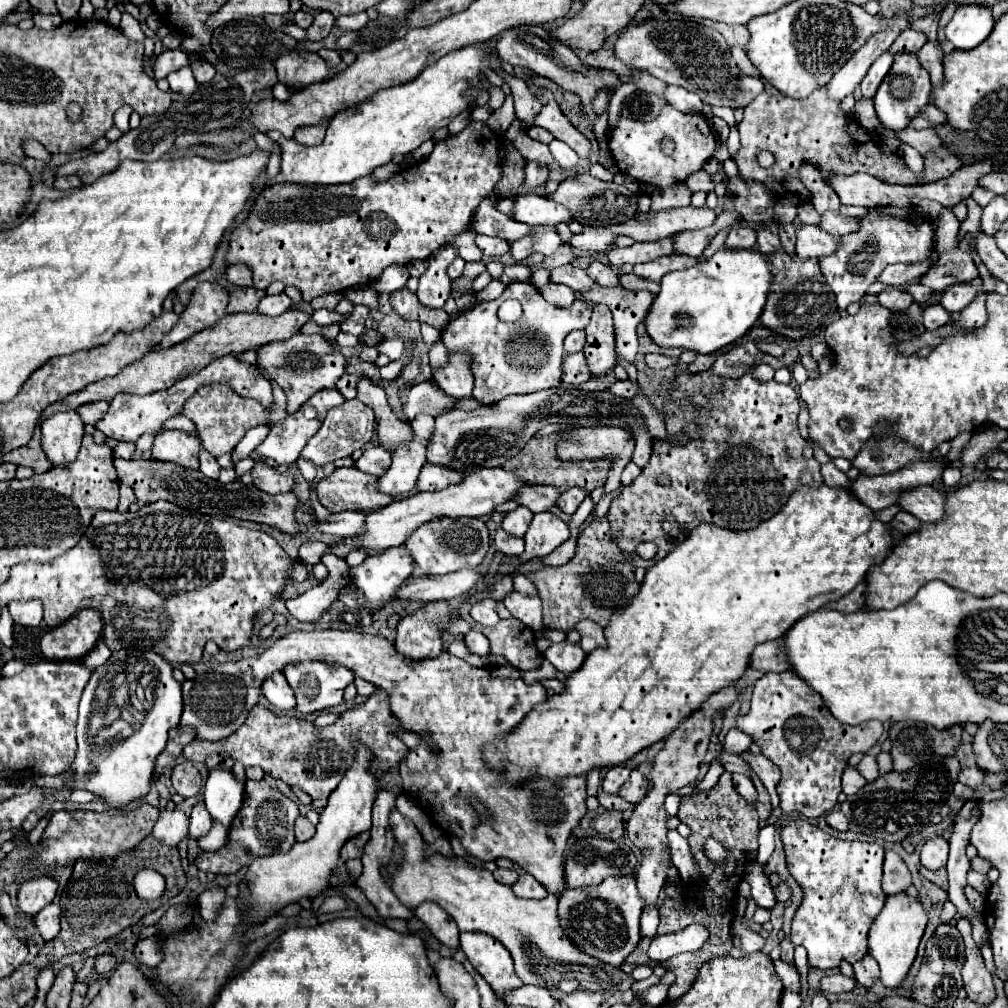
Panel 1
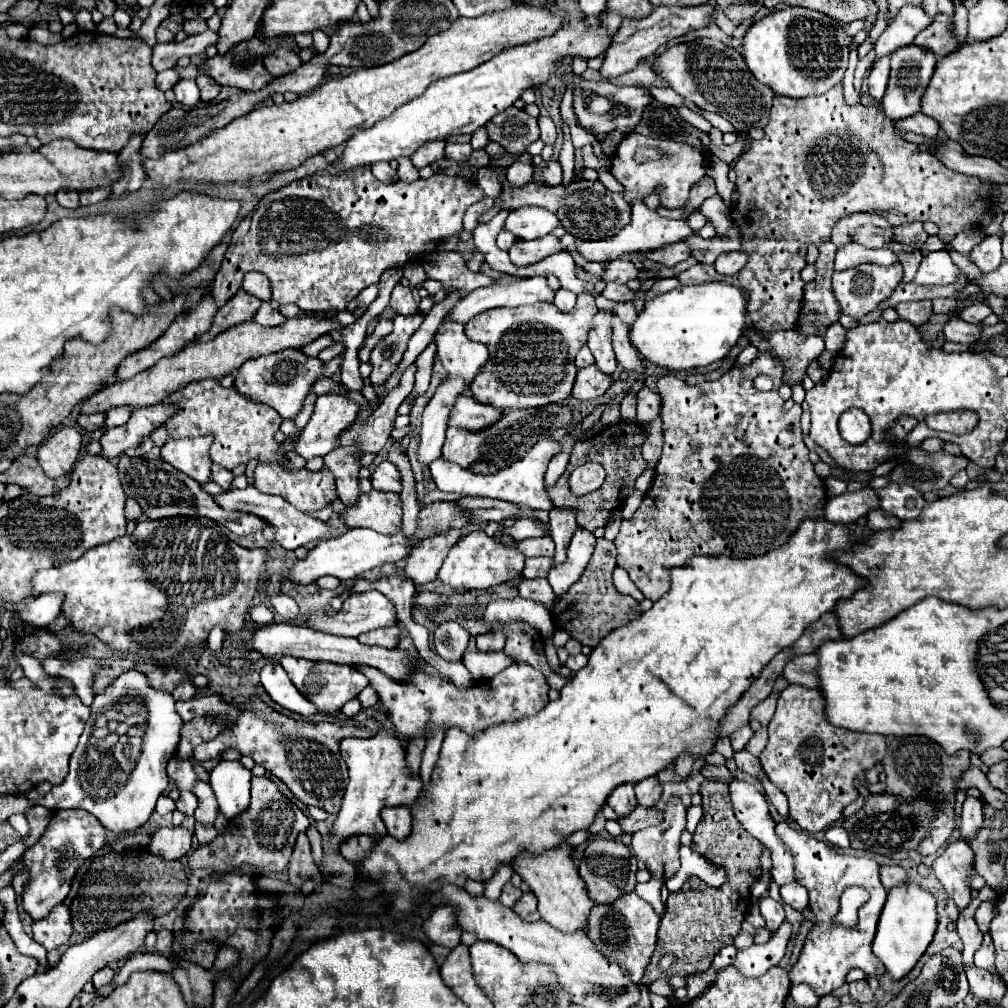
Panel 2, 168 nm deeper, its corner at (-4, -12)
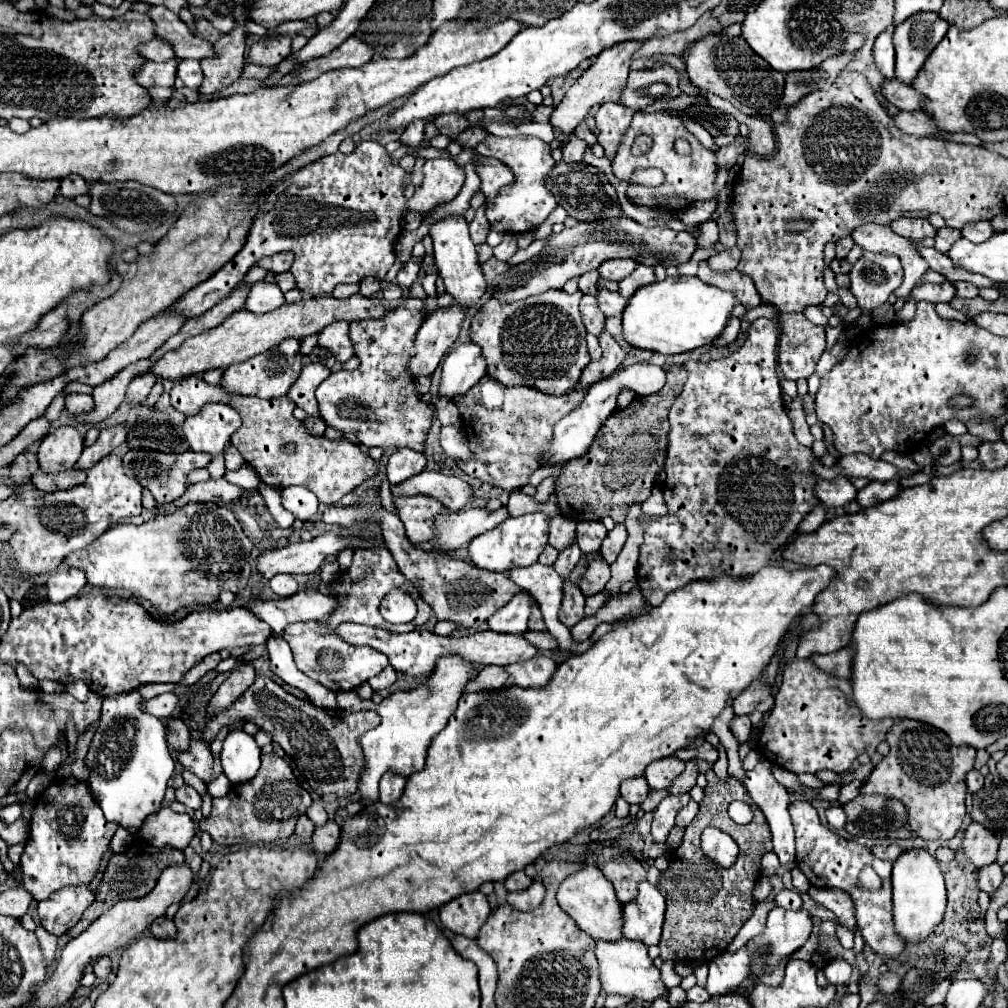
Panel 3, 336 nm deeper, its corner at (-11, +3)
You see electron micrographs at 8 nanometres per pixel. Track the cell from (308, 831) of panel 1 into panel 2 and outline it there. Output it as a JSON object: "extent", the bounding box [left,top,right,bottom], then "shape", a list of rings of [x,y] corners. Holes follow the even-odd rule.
{"extent":[288,832,316,878],"shape":[[[304,832],[298,834],[298,838],[296,838],[296,846],[294,846],[288,868],[298,878],[310,878],[312,874],[316,874],[316,864],[314,864],[312,854],[310,854],[310,842],[308,842]]]}

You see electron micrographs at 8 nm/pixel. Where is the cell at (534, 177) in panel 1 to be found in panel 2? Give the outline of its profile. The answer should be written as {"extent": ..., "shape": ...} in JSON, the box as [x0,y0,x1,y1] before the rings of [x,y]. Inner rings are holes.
{"extent":[540,162,562,186],"shape":[[[546,162],[546,166],[540,170],[540,180],[544,180],[550,186],[562,184],[562,164],[560,162]]]}

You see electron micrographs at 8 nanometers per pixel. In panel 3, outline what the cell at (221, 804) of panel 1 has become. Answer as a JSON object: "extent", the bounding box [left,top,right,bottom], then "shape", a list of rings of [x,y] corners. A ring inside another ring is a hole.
{"extent":[221,729,261,785],"shape":[[[241,729],[231,731],[223,741],[221,751],[221,765],[223,773],[231,781],[231,785],[241,785],[251,781],[259,771],[261,749],[257,747],[255,739]]]}

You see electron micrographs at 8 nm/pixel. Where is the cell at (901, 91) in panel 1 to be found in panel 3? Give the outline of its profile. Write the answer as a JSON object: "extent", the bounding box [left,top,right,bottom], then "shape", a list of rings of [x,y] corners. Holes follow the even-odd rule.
{"extent":[895,13,949,85],"shape":[[[919,13],[895,27],[895,77],[911,85],[931,51],[941,43],[949,25],[937,13]]]}

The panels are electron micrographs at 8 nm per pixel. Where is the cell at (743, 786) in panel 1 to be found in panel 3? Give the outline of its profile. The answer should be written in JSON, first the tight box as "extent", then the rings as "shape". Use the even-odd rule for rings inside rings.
{"extent":[743,761,795,865],"shape":[[[761,761],[757,763],[755,769],[751,771],[745,771],[745,777],[743,777],[743,785],[749,793],[749,797],[753,799],[753,803],[763,811],[769,827],[771,827],[771,833],[773,833],[773,851],[777,853],[781,865],[791,865],[795,863],[795,831],[793,831],[793,823],[791,823],[791,817],[787,813],[787,807],[789,807],[789,793],[783,785],[779,785],[771,773],[771,763],[769,761]]]}

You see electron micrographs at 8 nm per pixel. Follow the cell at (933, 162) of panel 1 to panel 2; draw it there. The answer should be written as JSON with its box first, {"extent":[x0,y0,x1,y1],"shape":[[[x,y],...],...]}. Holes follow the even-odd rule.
{"extent":[730,84,992,334],"shape":[[[838,84],[836,88],[830,88],[828,92],[824,92],[820,96],[808,96],[808,98],[774,96],[770,122],[764,128],[764,138],[752,142],[752,146],[734,162],[734,172],[738,176],[738,180],[736,180],[738,204],[734,204],[730,216],[732,216],[732,222],[736,224],[736,228],[740,230],[740,238],[742,238],[740,250],[748,252],[748,264],[740,270],[738,284],[740,284],[740,288],[744,288],[744,292],[748,292],[748,318],[750,318],[748,324],[762,334],[772,334],[772,332],[778,332],[778,330],[794,330],[796,328],[796,316],[800,316],[800,296],[804,296],[804,280],[800,278],[800,272],[806,266],[806,258],[800,256],[798,252],[802,248],[808,248],[810,244],[820,244],[824,240],[830,240],[830,234],[832,234],[832,228],[834,228],[836,220],[840,220],[848,214],[854,214],[854,212],[874,212],[874,214],[880,214],[882,218],[886,218],[892,228],[902,226],[902,224],[910,224],[910,222],[922,222],[922,224],[934,222],[940,228],[938,238],[944,244],[948,244],[948,242],[952,242],[952,238],[956,234],[978,228],[984,212],[988,212],[992,208],[992,198],[990,198],[992,184],[988,184],[988,180],[976,180],[976,176],[966,176],[966,174],[954,172],[954,170],[946,168],[940,160],[936,160],[930,152],[922,152],[916,144],[910,144],[910,142],[902,140],[894,132],[894,122],[888,120],[888,116],[884,116],[884,112],[880,108],[862,106],[860,102],[856,106],[846,104],[844,94],[842,94],[842,84]]]}

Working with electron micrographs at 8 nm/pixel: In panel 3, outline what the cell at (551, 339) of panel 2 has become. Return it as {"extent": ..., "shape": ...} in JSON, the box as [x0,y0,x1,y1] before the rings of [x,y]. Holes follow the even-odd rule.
{"extent":[471,289,591,395],"shape":[[[549,289],[541,295],[531,295],[521,301],[501,303],[497,297],[489,297],[471,321],[471,341],[477,343],[487,361],[487,375],[503,385],[533,387],[547,395],[563,395],[575,389],[583,367],[591,361],[585,345],[585,325],[579,315],[579,301],[583,293],[565,293],[563,289]]]}

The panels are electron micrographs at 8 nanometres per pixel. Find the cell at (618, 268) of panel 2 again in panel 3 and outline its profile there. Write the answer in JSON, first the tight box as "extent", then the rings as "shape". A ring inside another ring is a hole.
{"extent":[599,257,637,281],"shape":[[[629,257],[627,259],[609,259],[609,261],[601,263],[599,275],[605,279],[611,279],[611,281],[621,281],[623,277],[631,275],[635,267],[637,267],[637,261],[629,259]]]}

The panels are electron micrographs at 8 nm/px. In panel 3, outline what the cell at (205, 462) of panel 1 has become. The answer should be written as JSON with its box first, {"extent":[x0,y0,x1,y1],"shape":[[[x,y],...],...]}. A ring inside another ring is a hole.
{"extent":[225,445,245,471],"shape":[[[229,445],[229,447],[225,449],[225,467],[227,467],[229,471],[237,471],[237,469],[241,469],[243,463],[245,463],[245,461],[243,461],[241,453],[239,453],[233,445]]]}

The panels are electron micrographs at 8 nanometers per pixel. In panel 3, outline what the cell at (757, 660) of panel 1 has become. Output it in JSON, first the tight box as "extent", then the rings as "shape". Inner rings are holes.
{"extent":[809,647,853,679],"shape":[[[843,647],[839,651],[833,651],[833,653],[813,653],[809,655],[809,659],[825,673],[831,673],[835,677],[845,677],[849,679],[851,677],[851,653],[853,649],[851,647]]]}

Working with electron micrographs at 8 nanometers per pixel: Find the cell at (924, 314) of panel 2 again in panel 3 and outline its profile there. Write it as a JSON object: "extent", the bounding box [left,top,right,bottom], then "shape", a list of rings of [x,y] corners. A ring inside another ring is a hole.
{"extent":[911,281,955,305],"shape":[[[945,281],[941,285],[935,285],[935,283],[921,283],[917,285],[913,291],[911,291],[911,297],[915,301],[929,301],[933,305],[937,303],[949,303],[953,297],[955,297],[955,287],[953,283]]]}

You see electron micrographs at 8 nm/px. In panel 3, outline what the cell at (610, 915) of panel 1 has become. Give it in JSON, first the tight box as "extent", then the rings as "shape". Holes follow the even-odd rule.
{"extent":[629,881,665,947],"shape":[[[641,881],[637,897],[629,905],[639,907],[639,921],[633,923],[635,939],[643,941],[647,947],[657,945],[665,917],[665,897],[661,895],[661,891],[649,881]]]}

